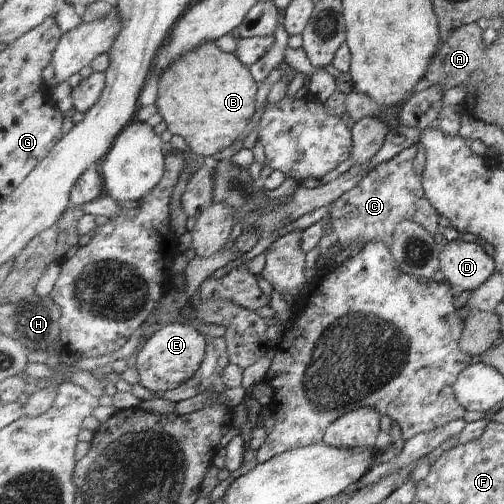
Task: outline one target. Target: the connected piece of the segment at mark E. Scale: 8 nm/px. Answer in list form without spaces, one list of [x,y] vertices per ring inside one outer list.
[[[172,323],[161,327],[155,334],[142,343],[142,349],[136,356],[136,368],[140,375],[139,384],[154,393],[161,393],[176,389],[190,378],[193,378],[204,362],[206,350],[208,349],[208,337],[195,330],[189,323]]]

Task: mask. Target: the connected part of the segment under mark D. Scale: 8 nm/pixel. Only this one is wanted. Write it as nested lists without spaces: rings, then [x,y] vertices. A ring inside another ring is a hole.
[[[457,238],[443,244],[440,268],[453,287],[472,292],[495,272],[496,262],[485,252],[481,241],[465,242]]]

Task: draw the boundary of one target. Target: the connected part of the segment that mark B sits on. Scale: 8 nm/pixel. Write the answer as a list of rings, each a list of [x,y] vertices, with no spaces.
[[[205,41],[190,53],[177,58],[168,67],[158,70],[158,93],[155,105],[157,112],[167,124],[169,132],[183,138],[191,154],[211,156],[219,150],[231,146],[247,128],[255,114],[255,96],[259,83],[253,78],[249,67],[243,64],[235,52],[223,52],[214,41]]]

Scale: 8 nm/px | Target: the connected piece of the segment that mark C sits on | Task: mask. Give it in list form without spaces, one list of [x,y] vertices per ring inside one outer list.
[[[414,144],[403,149],[393,158],[371,169],[355,188],[334,202],[330,210],[333,237],[343,251],[353,244],[366,243],[373,239],[389,244],[396,232],[396,226],[403,221],[417,222],[431,234],[437,232],[440,214],[428,199],[424,177],[414,169],[417,155],[417,146]]]

